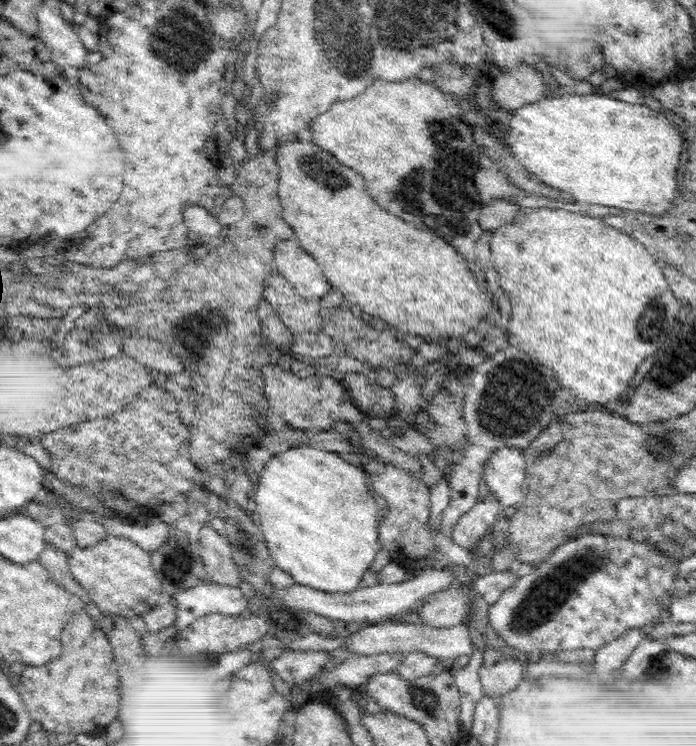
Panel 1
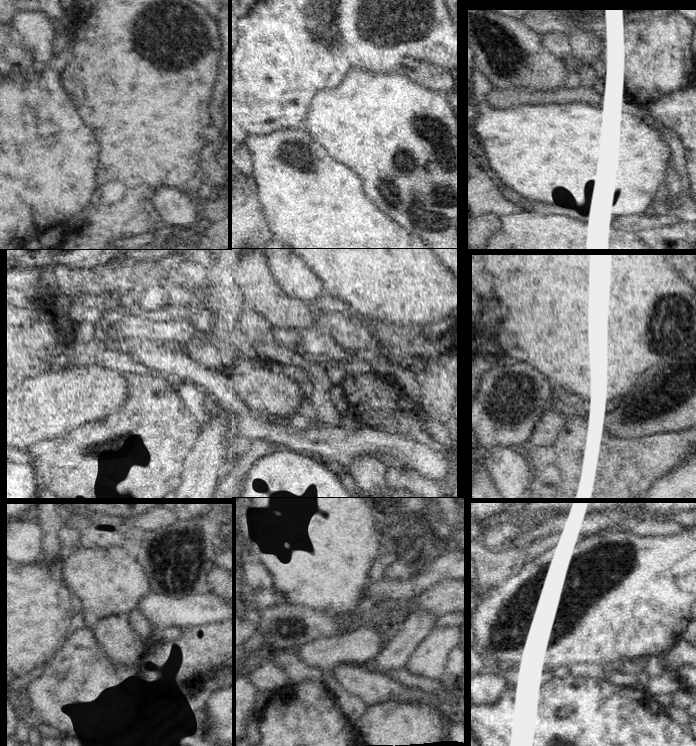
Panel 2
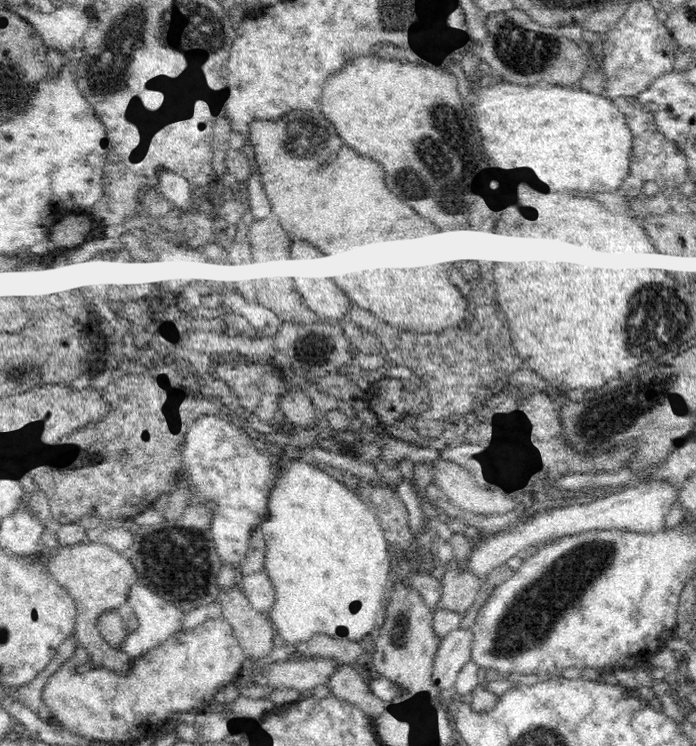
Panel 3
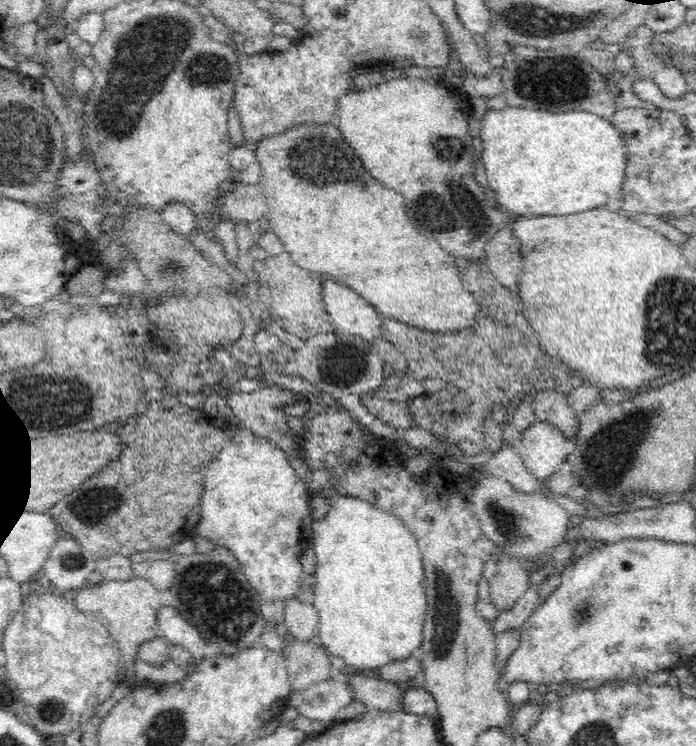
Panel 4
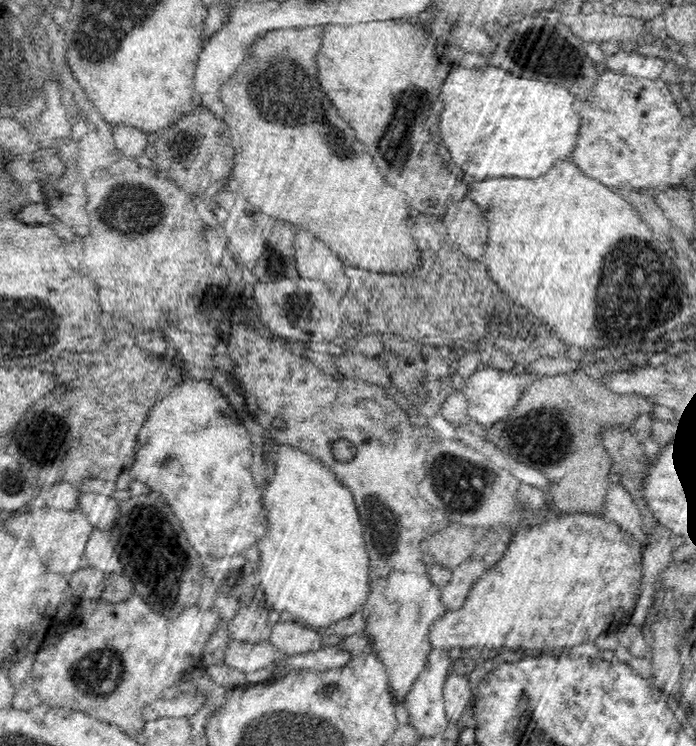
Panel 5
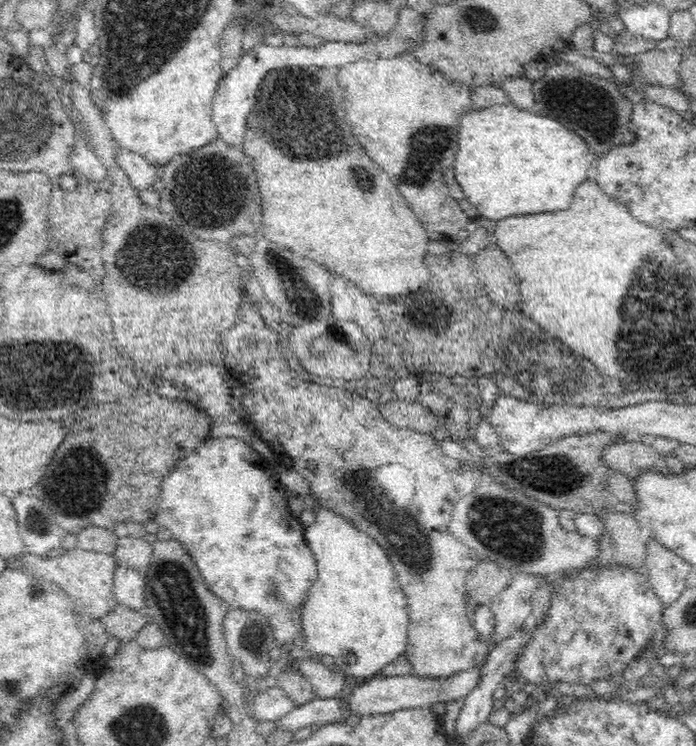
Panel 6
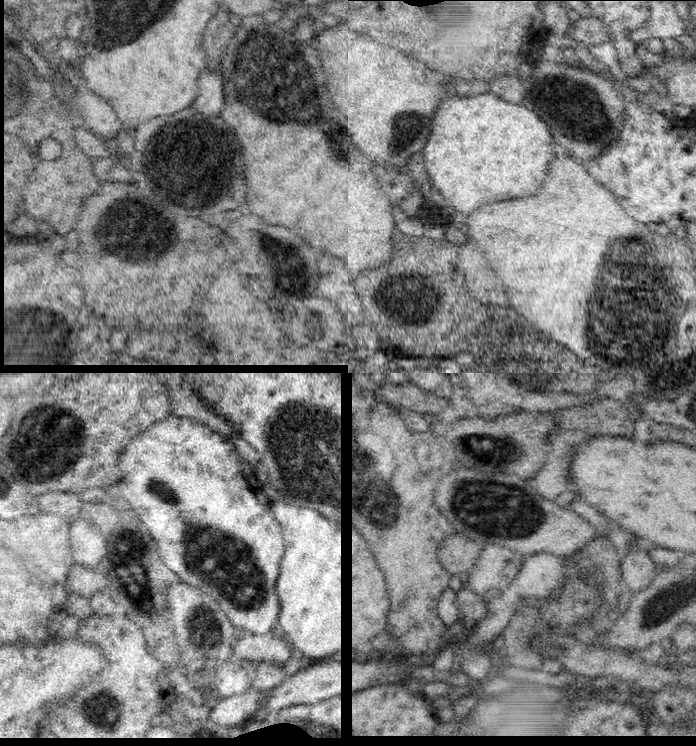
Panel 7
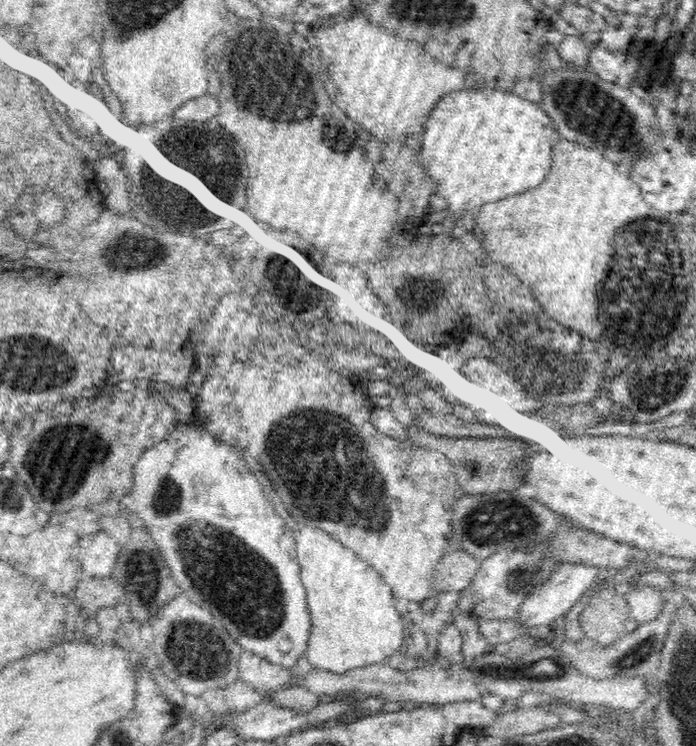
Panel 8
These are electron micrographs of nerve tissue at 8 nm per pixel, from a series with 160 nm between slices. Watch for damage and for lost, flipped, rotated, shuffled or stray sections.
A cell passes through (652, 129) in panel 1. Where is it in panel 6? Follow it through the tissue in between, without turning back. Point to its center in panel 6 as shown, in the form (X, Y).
(510, 163)

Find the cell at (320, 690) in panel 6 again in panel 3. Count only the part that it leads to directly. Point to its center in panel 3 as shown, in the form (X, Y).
(346, 683)

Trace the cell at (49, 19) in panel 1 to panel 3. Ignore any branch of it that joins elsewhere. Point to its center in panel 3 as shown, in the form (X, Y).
(62, 28)

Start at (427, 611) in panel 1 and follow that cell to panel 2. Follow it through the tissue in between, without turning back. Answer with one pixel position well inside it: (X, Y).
(451, 596)

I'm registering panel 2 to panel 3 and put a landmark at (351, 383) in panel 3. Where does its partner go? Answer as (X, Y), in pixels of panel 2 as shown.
(334, 374)

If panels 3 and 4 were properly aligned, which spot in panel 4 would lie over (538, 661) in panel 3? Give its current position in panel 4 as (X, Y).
(586, 665)

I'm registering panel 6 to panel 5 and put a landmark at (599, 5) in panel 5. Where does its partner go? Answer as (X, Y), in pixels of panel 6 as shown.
(622, 41)

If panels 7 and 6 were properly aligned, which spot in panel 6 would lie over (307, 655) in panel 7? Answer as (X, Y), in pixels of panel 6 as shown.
(347, 681)

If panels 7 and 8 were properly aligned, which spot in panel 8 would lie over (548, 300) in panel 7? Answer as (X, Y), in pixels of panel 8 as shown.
(563, 292)

